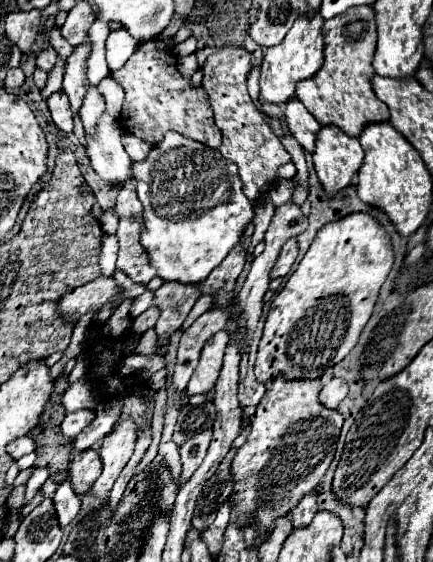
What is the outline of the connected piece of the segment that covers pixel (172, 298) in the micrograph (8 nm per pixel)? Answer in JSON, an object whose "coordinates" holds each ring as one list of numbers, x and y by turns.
{"coordinates":[[164,282,154,292,154,296,156,296,154,304,162,310,162,316,156,322,156,334,162,336,162,352,166,354,172,334,180,330,184,318,188,316,200,294,196,286,184,286,180,282]]}

